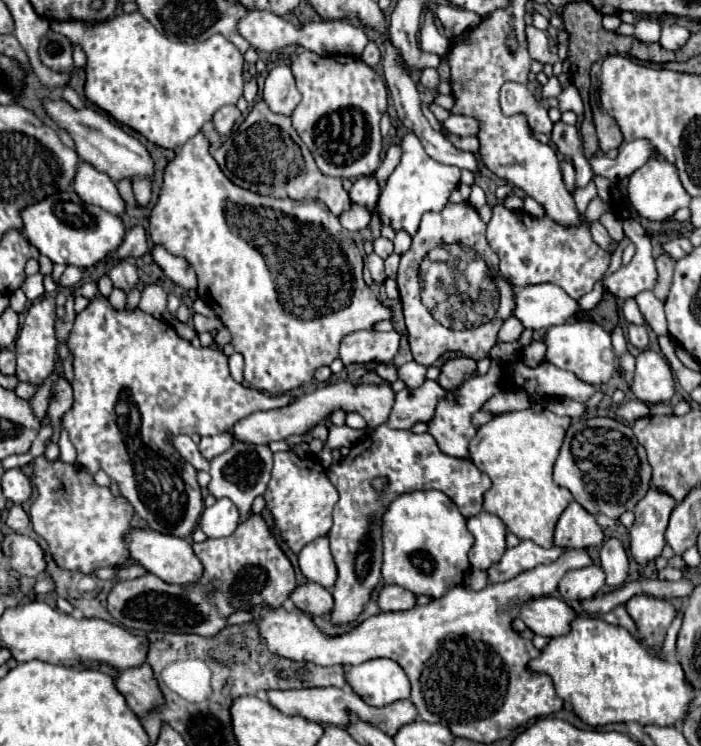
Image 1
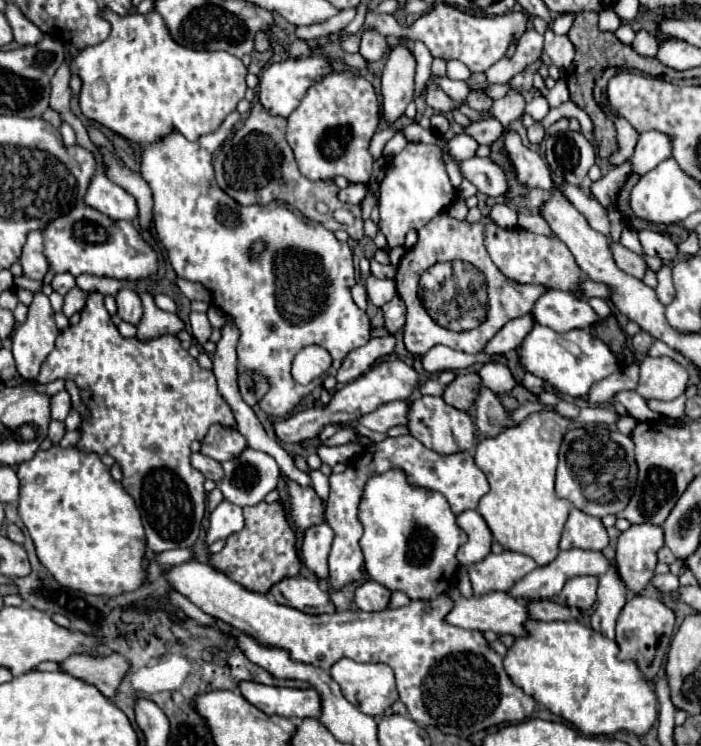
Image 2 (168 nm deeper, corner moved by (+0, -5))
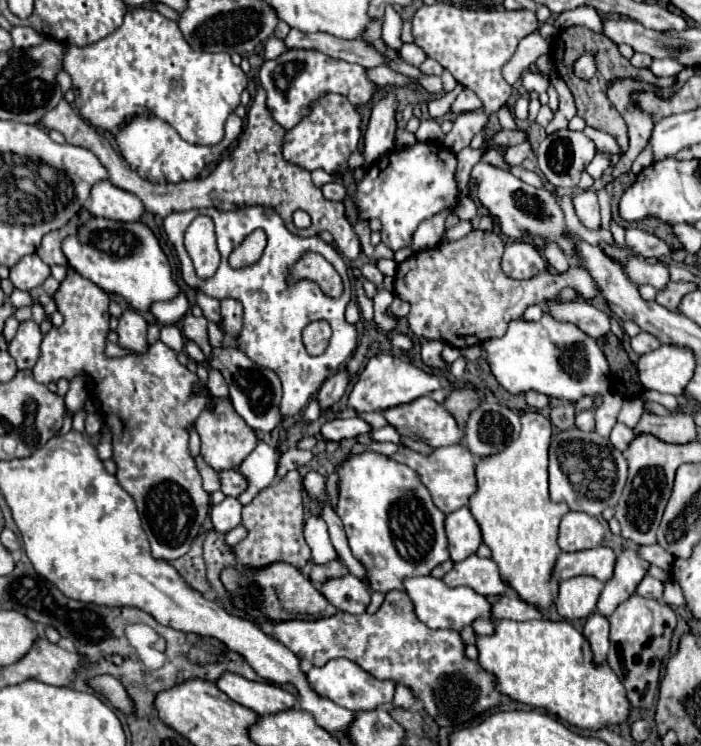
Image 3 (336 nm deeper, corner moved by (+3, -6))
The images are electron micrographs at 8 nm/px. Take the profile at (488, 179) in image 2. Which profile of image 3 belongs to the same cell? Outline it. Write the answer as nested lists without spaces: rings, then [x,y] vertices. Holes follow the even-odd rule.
[[[478,162],[476,168],[472,168],[472,180],[478,184],[478,198],[480,202],[490,210],[494,220],[498,222],[502,234],[510,240],[524,238],[526,234],[536,234],[542,240],[554,240],[560,244],[566,256],[574,256],[574,246],[566,238],[564,232],[564,214],[552,196],[552,192],[544,188],[534,188],[524,184],[520,178],[512,176],[508,170],[502,170],[498,166]]]

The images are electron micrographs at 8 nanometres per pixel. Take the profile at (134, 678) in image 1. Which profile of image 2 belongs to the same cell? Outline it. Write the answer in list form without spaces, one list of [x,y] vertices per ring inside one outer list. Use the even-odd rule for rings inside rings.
[[[75,653],[59,663],[59,671],[97,687],[105,697],[113,699],[119,681],[129,671],[129,663],[119,653],[107,653],[99,657]]]

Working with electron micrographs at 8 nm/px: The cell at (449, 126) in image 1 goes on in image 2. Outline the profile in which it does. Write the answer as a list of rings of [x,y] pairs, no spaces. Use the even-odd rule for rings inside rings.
[[[485,119],[479,123],[471,123],[465,133],[481,145],[493,145],[505,133],[505,127],[497,119]]]

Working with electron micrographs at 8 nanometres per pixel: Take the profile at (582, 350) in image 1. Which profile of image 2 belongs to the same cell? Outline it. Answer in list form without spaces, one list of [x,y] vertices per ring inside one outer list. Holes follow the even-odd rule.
[[[535,323],[533,329],[523,339],[523,343],[519,345],[517,353],[525,373],[543,379],[559,393],[569,397],[587,397],[589,387],[595,381],[601,381],[609,377],[613,371],[617,371],[617,359],[609,351],[609,347],[597,337],[593,337],[591,333],[581,329],[573,329],[569,333],[557,333],[549,327]]]

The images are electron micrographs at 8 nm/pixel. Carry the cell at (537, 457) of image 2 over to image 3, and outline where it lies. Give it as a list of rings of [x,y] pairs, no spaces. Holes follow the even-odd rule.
[[[540,412],[522,414],[522,432],[502,452],[478,458],[478,492],[470,498],[470,512],[482,530],[484,544],[492,550],[504,580],[524,602],[548,608],[556,598],[556,584],[550,580],[552,566],[562,552],[556,544],[558,524],[570,510],[566,504],[554,504],[548,494],[548,446],[552,424]]]

